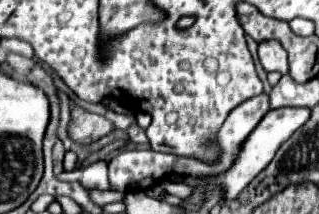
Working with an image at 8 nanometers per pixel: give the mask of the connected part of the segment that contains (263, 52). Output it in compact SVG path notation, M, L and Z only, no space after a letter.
M263 40L259 42L259 60L261 66L271 72L277 70L281 74L287 74L289 66L287 66L287 52L283 50L283 46L277 40Z

